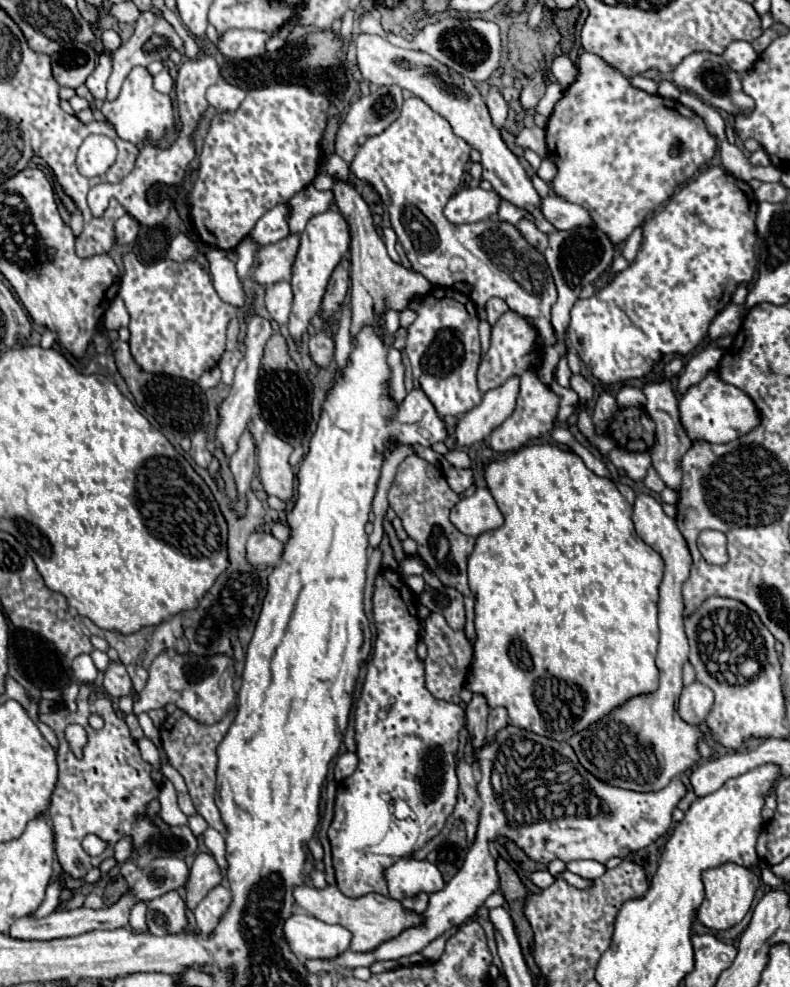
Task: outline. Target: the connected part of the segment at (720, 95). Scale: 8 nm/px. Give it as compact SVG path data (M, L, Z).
M692 53L688 55L676 69L674 69L674 83L680 89L686 89L690 93L696 93L704 103L722 109L732 115L750 115L754 109L754 99L742 91L740 75L736 71L730 71L728 65L720 55L712 53Z

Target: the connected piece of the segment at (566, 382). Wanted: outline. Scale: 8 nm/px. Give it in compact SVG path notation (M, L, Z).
M562 357L562 361L558 363L558 369L556 369L556 381L562 385L562 387L570 387L570 369L566 365L566 357Z

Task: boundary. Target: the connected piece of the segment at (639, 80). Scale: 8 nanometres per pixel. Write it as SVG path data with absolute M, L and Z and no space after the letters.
M636 75L636 77L630 79L630 83L632 83L632 87L638 87L640 91L646 91L646 93L650 93L650 95L656 93L656 81L652 81L652 79L648 79L648 77Z

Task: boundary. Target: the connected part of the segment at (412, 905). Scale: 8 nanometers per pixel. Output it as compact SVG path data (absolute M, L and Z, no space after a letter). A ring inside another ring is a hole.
M418 893L414 897L408 897L402 901L402 905L410 911L416 911L416 913L424 913L426 911L426 903L428 903L428 893Z

